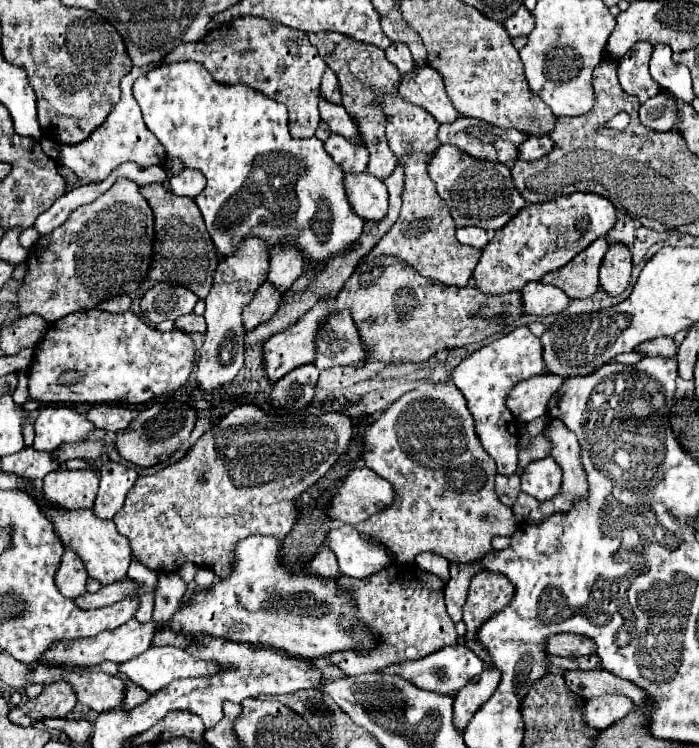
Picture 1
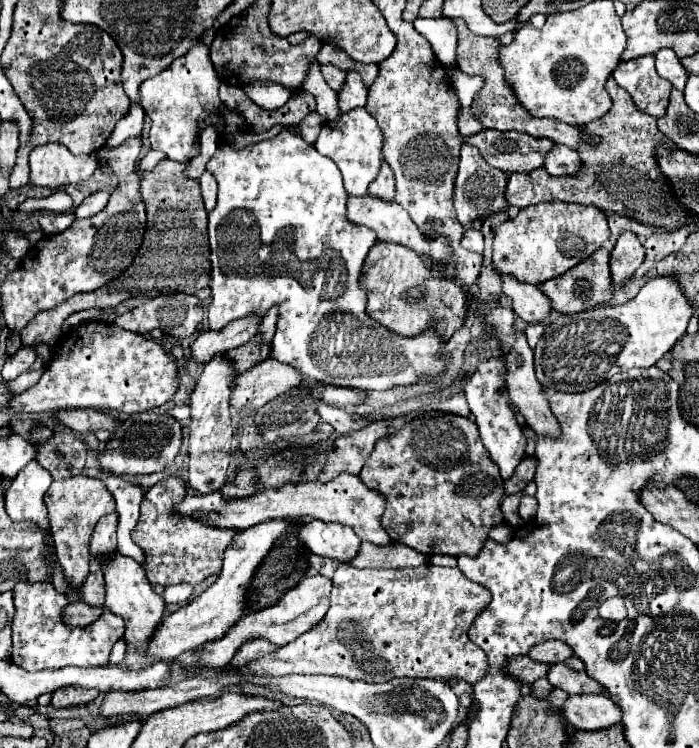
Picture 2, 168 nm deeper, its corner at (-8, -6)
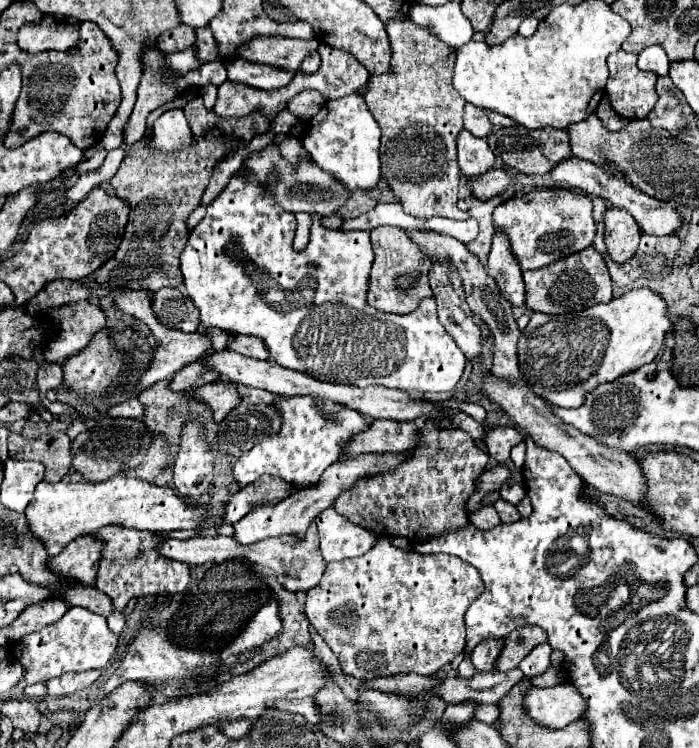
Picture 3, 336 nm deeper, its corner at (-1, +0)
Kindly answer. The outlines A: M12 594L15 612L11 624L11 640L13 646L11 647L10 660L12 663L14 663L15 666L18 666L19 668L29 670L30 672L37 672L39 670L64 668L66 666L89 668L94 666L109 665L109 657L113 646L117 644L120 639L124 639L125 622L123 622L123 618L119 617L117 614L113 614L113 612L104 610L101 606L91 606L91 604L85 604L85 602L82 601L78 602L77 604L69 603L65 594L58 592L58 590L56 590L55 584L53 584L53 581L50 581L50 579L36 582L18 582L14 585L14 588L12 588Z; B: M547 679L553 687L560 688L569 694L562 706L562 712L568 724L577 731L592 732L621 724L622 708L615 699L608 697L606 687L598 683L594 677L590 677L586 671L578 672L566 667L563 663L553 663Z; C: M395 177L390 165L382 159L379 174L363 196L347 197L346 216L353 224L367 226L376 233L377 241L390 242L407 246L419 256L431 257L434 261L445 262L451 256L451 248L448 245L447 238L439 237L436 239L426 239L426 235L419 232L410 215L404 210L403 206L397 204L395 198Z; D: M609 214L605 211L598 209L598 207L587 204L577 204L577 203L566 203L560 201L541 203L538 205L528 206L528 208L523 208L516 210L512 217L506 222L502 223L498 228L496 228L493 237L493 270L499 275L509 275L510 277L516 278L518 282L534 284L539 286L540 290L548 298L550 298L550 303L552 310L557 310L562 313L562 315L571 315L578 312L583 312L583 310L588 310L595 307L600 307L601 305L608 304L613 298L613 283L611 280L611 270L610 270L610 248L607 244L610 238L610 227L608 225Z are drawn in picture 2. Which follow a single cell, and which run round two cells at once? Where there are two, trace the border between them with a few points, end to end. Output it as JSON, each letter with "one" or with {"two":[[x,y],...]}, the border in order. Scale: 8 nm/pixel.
{"A":{"two":[[69,603],[62,612],[64,620],[69,625],[86,625],[95,620],[103,609]]},"B":{"two":[[569,695],[581,693],[603,693],[606,695]]},"C":{"two":[[367,193],[377,195],[383,199],[393,200]]},"D":{"two":[[606,246],[596,249],[567,272],[546,279],[538,285]]}}

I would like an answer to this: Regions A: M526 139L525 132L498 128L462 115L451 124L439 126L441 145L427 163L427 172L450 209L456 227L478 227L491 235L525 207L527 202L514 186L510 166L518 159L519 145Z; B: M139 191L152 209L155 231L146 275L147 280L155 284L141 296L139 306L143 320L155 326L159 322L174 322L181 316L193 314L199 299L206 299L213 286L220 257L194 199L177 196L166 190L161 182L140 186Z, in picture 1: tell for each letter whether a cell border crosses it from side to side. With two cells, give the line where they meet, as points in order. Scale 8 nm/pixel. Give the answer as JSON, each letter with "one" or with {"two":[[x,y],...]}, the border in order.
{"A":{"two":[[441,145],[448,143],[457,146],[475,158],[501,162],[509,166]]},"B":{"two":[[155,283],[166,281],[181,285],[189,289],[198,299]]}}

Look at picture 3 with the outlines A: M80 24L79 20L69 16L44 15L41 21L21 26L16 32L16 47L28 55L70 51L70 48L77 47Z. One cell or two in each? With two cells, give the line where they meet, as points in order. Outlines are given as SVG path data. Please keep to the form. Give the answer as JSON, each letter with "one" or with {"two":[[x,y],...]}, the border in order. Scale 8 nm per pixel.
{"A":"one"}

